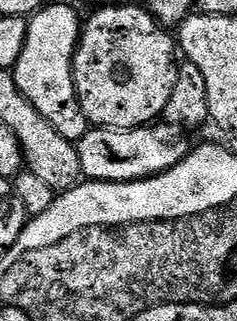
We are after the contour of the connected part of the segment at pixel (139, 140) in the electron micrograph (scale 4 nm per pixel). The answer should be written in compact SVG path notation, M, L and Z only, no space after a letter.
M158 127L141 129L87 128L77 141L83 178L92 181L145 181L177 165L188 152L182 141L170 141L170 137Z

